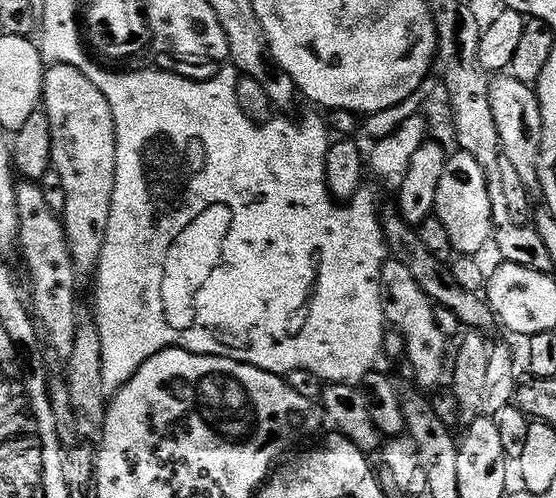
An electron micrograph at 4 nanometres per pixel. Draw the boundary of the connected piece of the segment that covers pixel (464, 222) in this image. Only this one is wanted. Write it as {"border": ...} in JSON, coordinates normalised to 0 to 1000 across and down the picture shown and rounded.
{"border":[[[820,301],[817,309],[806,317],[799,347],[793,349],[779,432],[800,456],[813,498],[827,514],[854,516],[863,510],[860,504],[874,488],[878,494],[887,480],[883,398],[872,363],[871,337],[858,331],[858,323],[844,307]]]}

